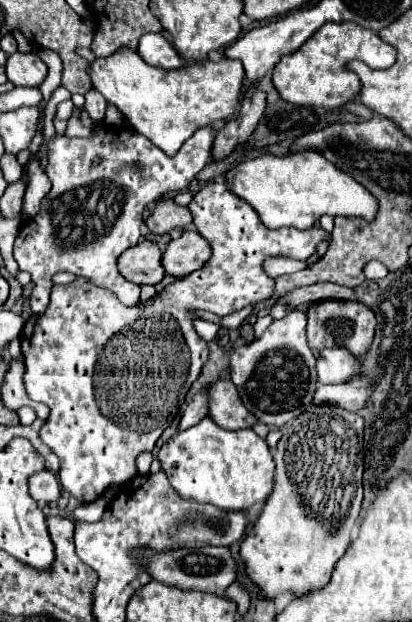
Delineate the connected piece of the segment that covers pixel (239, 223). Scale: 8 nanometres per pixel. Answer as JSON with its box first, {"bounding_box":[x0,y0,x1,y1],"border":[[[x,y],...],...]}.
{"bounding_box":[19,183,329,503],"border":[[[209,183],[207,187],[203,187],[189,203],[189,211],[193,215],[193,225],[213,249],[211,259],[199,271],[177,279],[161,295],[155,295],[151,305],[135,307],[125,307],[115,299],[113,293],[95,287],[87,279],[77,279],[73,285],[55,285],[47,311],[39,317],[31,317],[19,337],[25,359],[27,395],[51,409],[39,437],[61,459],[61,487],[81,503],[91,503],[99,499],[111,483],[123,485],[137,475],[137,455],[155,447],[155,441],[159,439],[163,429],[177,415],[179,403],[181,399],[185,399],[191,383],[199,377],[209,349],[191,325],[191,311],[205,309],[219,317],[225,317],[247,305],[267,301],[275,293],[275,279],[265,273],[263,261],[269,257],[291,257],[307,261],[315,253],[317,243],[329,239],[329,235],[319,227],[311,227],[305,231],[299,231],[295,227],[265,227],[259,221],[255,209],[239,199],[235,193],[231,193],[225,183]]]}

